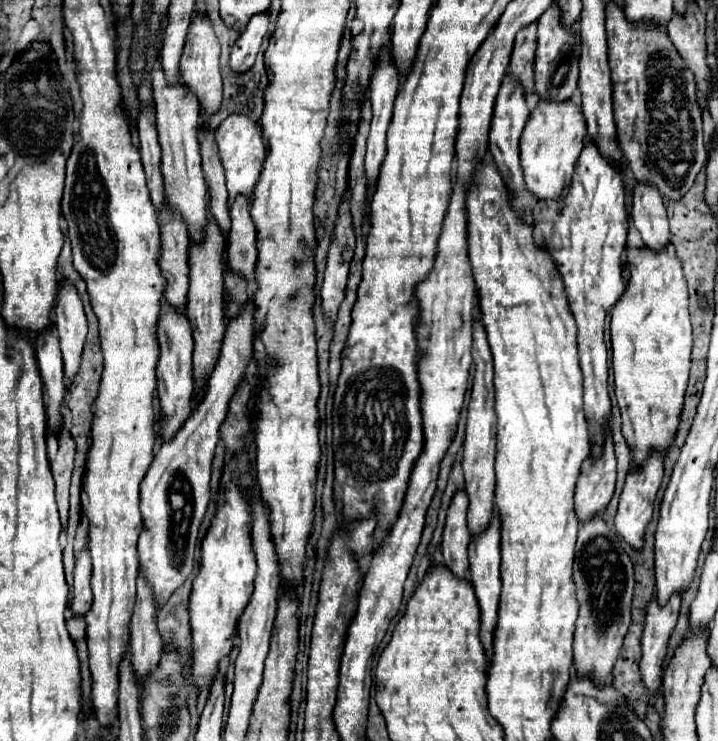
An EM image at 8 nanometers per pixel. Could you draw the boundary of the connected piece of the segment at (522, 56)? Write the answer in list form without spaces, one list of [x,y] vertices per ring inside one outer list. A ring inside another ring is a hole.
[[[537,24],[527,26],[517,34],[509,74],[519,78],[525,86],[525,92],[533,92],[533,62],[535,62],[535,48],[537,48]]]

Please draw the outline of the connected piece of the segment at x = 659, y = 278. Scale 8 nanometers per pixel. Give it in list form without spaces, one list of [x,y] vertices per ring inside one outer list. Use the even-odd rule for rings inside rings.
[[[669,246],[669,250],[665,250],[665,254],[649,254],[649,250],[645,248],[627,248],[627,266],[631,272],[631,280],[629,286],[625,288],[623,296],[619,298],[619,302],[615,304],[613,312],[611,312],[611,344],[613,344],[613,374],[615,374],[615,398],[617,398],[617,406],[621,412],[621,432],[625,434],[625,440],[631,448],[631,456],[633,456],[633,466],[641,468],[645,458],[649,458],[651,452],[659,452],[659,454],[667,454],[667,448],[673,444],[675,434],[677,434],[677,426],[679,426],[679,416],[681,416],[681,408],[685,402],[685,388],[687,388],[687,380],[689,380],[689,354],[691,354],[691,320],[689,320],[689,294],[687,294],[687,282],[681,270],[681,260],[677,258],[677,254],[673,252],[673,248]]]

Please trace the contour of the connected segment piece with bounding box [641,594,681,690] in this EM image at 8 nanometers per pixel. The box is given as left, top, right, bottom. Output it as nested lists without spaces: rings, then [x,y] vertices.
[[[673,594],[665,606],[657,604],[657,598],[651,598],[647,606],[645,632],[643,632],[643,658],[641,658],[641,676],[649,690],[661,686],[661,666],[665,658],[667,640],[675,628],[679,616],[681,596]]]

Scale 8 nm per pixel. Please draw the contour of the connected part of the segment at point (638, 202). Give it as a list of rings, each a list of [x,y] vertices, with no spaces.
[[[635,186],[631,196],[631,222],[641,232],[643,244],[649,250],[665,250],[669,244],[669,222],[665,204],[657,190],[649,190],[649,186]]]

